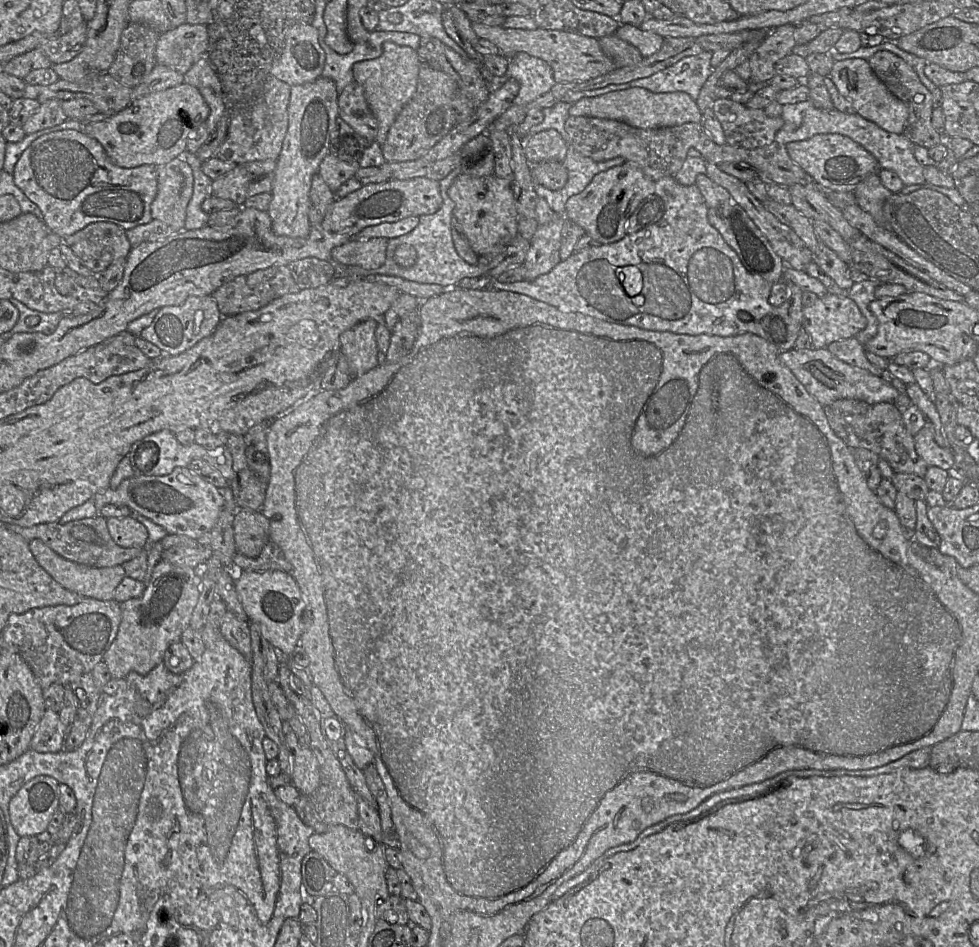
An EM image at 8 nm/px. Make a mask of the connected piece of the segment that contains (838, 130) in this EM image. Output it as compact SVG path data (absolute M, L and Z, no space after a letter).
M806 100L795 104L783 105L781 118L783 119L783 126L777 131L775 136L775 142L778 144L787 145L790 142L807 140L817 134L841 134L849 137L871 153L878 161L880 169L894 171L905 186L924 186L926 184L923 176L923 166L914 156L916 145L904 134L885 131L857 112L847 114L836 108L825 110L817 108L810 100Z

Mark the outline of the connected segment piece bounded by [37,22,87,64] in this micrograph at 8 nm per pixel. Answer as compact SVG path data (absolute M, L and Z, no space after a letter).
M84 22L66 34L56 35L40 44L41 49L52 64L70 61L81 52L87 37L87 23Z

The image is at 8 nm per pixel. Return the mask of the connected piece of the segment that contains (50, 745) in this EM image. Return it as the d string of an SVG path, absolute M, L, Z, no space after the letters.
M46 709L30 742L30 748L39 753L54 753L64 749L59 714Z

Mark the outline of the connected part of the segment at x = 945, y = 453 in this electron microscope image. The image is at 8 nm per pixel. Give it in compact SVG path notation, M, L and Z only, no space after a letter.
M930 423L919 430L914 436L914 440L917 454L928 466L936 466L949 471L950 474L954 474L952 471L955 464L953 452L950 449L940 447L936 443Z

